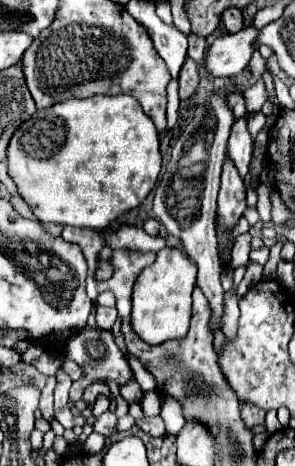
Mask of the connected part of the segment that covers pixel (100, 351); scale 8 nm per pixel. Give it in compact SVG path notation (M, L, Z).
M85 329L85 331L81 331L81 333L75 333L75 335L71 335L71 337L67 339L67 345L65 345L65 349L63 349L63 355L65 355L65 359L75 361L75 363L85 371L85 377L79 379L79 381L75 381L75 383L71 385L69 397L71 397L73 401L81 399L85 387L89 387L91 383L95 383L95 381L99 381L99 379L113 379L113 381L117 381L117 383L121 385L121 383L127 383L127 381L133 377L133 375L131 375L131 367L129 367L127 359L123 357L123 353L119 351L119 347L115 345L111 331Z

